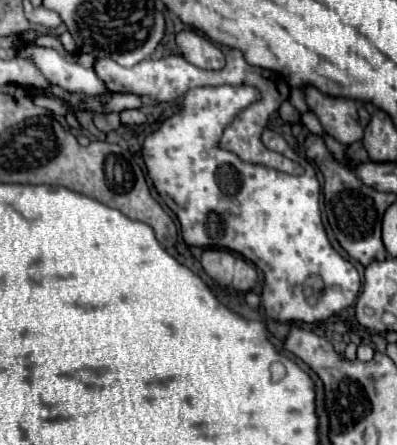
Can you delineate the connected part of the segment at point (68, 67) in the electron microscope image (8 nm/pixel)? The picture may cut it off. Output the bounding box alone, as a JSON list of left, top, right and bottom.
[19,43,109,97]

